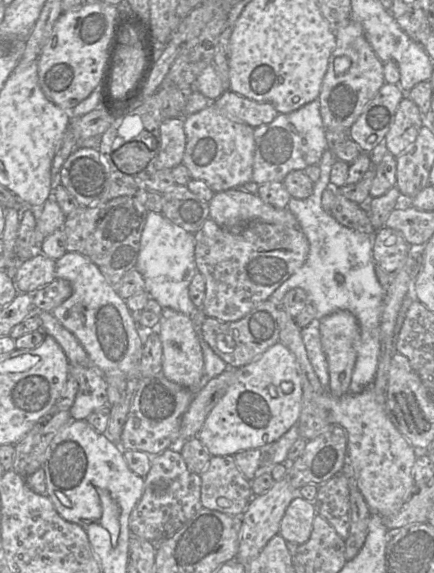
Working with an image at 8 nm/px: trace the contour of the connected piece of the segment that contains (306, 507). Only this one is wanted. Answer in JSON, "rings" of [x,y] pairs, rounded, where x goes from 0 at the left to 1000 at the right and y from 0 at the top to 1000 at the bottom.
{"rings":[[[682,866],[657,892],[643,932],[664,946],[703,948],[717,935],[728,899],[730,892],[721,876]]]}

